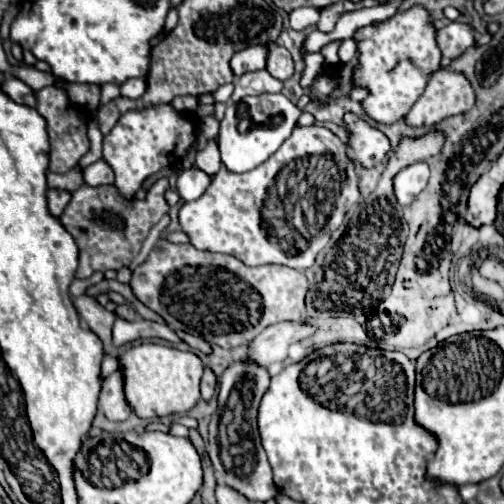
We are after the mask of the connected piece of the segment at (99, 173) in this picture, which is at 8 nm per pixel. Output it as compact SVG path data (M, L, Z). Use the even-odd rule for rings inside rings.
M100 159L84 169L84 183L92 185L92 187L110 185L110 183L114 183L114 173L112 173L110 165L104 159Z

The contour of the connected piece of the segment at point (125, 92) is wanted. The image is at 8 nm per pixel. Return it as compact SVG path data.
M128 79L128 83L124 83L120 91L122 91L122 97L140 99L146 91L146 79Z

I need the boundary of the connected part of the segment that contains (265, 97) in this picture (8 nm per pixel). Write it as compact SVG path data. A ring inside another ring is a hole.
M262 93L262 95L252 95L246 97L246 101L250 105L254 105L254 117L260 117L260 123L254 123L252 127L248 127L246 131L240 131L240 119L238 119L238 105L232 103L226 109L224 119L220 121L220 157L222 163L234 171L234 173L244 173L250 171L258 165L262 165L272 153L278 151L278 147L284 143L284 139L292 133L298 117L302 115L302 111L290 101L286 99L282 93Z

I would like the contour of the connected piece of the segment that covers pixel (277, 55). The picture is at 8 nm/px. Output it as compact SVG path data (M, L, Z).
M272 45L272 51L268 53L268 73L280 81L286 81L294 75L294 61L288 49L280 45Z

